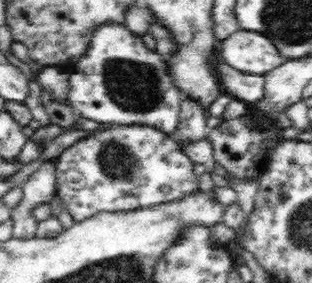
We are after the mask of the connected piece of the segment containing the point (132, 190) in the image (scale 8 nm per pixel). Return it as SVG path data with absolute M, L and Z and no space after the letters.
M101 124L91 134L75 140L56 158L56 194L67 203L75 221L103 209L130 209L153 201L172 199L199 186L193 159L170 134L149 124Z

